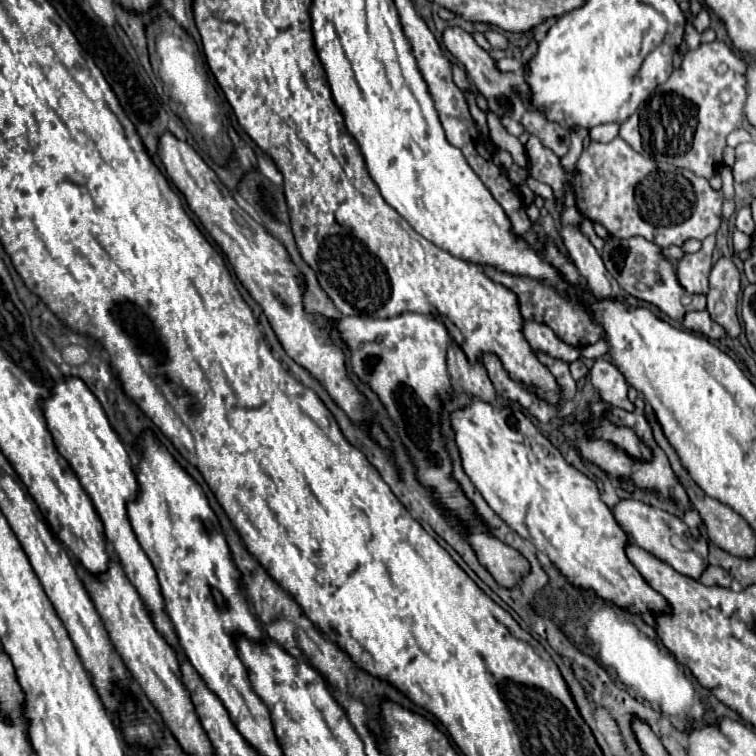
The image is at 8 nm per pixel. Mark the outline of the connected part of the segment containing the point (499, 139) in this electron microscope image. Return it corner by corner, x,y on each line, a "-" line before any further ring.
493,112
487,114
487,122
489,122
489,136
491,136
493,144
495,144
499,150
507,150
507,152
513,156
513,162
515,162
517,166
527,168
527,154
525,154
523,144
521,144
515,136
511,136
511,134
501,126
499,118
497,118

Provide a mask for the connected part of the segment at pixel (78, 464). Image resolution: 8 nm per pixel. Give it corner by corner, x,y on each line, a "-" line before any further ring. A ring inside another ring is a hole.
67,378
65,382
61,382
53,388
51,398
43,400
41,406
43,406
45,420
47,420
49,432
53,434
53,440
55,440
59,454
71,464
81,486
85,488
85,492
93,500
93,506
103,522
103,528
105,528
105,538
115,548
127,578
137,588
145,606
149,608
153,622
155,622
155,628
165,636
165,640
173,648
179,650
177,636
175,636
171,622
167,620
167,614
163,610
163,596
159,590
155,570
151,566
151,560
147,560
147,554
141,550
139,542
135,540
135,534
131,532
131,524
129,524
127,510
125,510
125,504
129,500
133,500
137,494
135,472
133,472
133,466
129,462
127,450
123,448
117,434
109,426
109,420
99,404
99,400
91,394
91,390
79,378

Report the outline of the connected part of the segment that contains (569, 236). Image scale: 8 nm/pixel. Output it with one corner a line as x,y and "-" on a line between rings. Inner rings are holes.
577,208
563,210
563,228
561,238
563,244
573,260
573,264
579,268
581,276
587,280
587,290
595,300
605,300
607,296
615,296
615,300
623,300
625,296
619,288
619,284
611,278
611,274
605,270
601,256
593,248
593,244
579,232
577,224
583,220

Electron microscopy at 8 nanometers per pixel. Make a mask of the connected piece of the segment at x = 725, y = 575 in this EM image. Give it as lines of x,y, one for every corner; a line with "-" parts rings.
709,566
703,572
703,576
701,576
699,582
701,584
707,584
707,586
723,586
723,588
729,588
731,582
733,582
733,578
731,578
731,574
727,570
723,570
719,566

